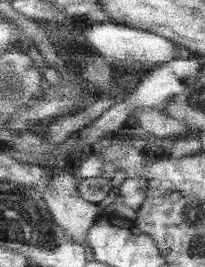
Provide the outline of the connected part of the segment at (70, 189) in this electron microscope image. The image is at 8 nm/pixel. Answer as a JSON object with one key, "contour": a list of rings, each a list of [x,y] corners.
{"contour":[[[70,172],[54,175],[43,196],[54,215],[54,221],[66,229],[78,244],[88,246],[88,233],[104,212],[98,204],[82,198],[80,181],[78,175],[76,178]]]}

